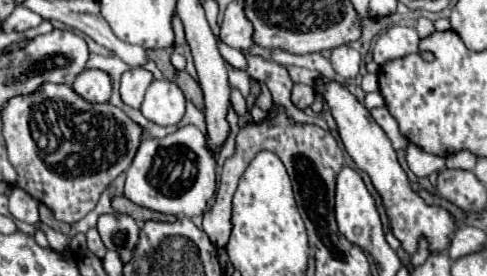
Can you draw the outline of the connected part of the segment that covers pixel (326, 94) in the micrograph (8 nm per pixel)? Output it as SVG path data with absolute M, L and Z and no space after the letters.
M315 79L313 89L327 103L327 107L329 107L329 111L331 111L335 123L337 123L337 131L341 135L345 151L351 155L355 165L371 177L375 189L383 197L393 233L401 241L403 249L407 253L415 253L417 251L417 239L421 235L427 237L431 253L439 253L441 249L447 249L449 235L455 231L455 223L453 223L451 215L443 207L425 205L423 199L409 187L407 175L397 161L397 153L393 151L391 141L387 139L383 129L375 123L375 119L365 109L365 105L361 105L357 101L357 97L343 83L339 83L335 79L329 79L327 83L323 79Z

